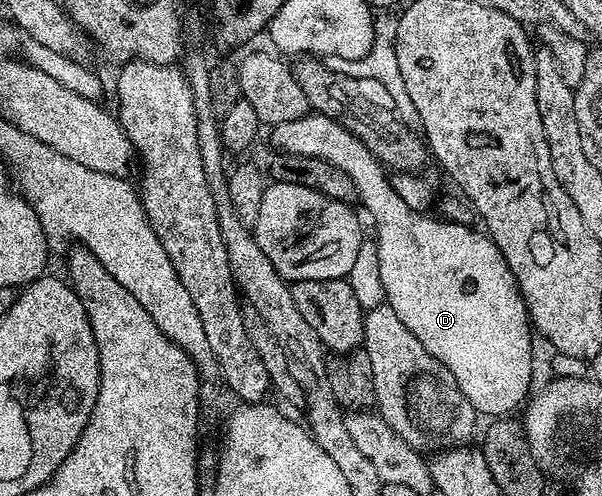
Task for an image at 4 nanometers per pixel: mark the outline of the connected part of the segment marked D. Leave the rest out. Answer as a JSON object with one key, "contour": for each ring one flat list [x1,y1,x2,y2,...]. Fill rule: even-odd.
{"contour":[[307,114,303,118,295,118,295,122,272,125,270,132,273,133,270,134,269,140,274,144,274,149,277,152,307,154,315,158,323,158,323,162,331,162,335,166,339,166,339,170,343,170,343,174,347,174,351,178,351,182,355,182,359,204,362,204,369,211,370,218,377,223,377,276,381,279,382,290,385,291,384,303,388,304,391,310,395,310,395,314,399,314,403,326,407,326,407,330,411,330,411,334,415,334,415,338,419,338,419,342,423,342,423,346,427,346,429,353,439,362,443,362,443,366,447,366,447,370,451,370,455,382,459,382,459,390,463,390,463,394,467,394,467,402,471,402,471,406,476,412,485,418,505,418,516,413,513,411,517,407,518,411,526,403,531,392,529,383,533,380,535,332,529,322,529,312,525,308,525,299,521,297,521,291,515,282,515,274,511,274,511,266,507,266,507,258,503,258,499,246,495,246,493,239,484,231,468,224,455,224,451,220,438,218,436,215,434,215,435,217,424,216,423,213,416,212,413,209,416,207,410,201,399,198,399,194,393,189,393,182,386,166,375,158,375,154,371,154,371,150,359,138,355,138,355,134,351,134,346,128,339,126,339,122,335,122,331,118]]}

